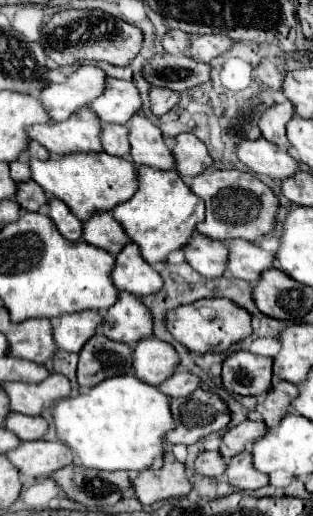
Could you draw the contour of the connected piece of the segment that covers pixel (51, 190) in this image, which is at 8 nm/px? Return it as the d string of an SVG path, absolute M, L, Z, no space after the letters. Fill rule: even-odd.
M67 153L67 155L51 155L45 161L31 159L31 179L41 185L41 189L49 197L61 199L69 211L85 221L93 209L113 209L113 205L127 201L133 197L137 189L135 165L123 157L113 157L109 153Z

